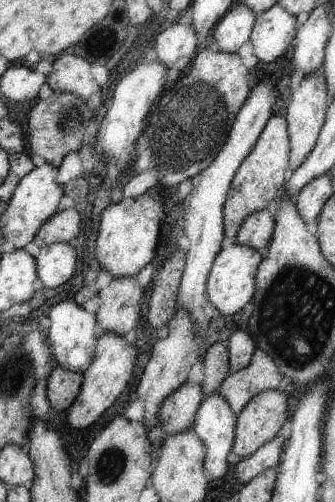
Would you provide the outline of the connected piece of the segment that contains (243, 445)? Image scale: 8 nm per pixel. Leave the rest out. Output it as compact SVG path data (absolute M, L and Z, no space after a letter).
M268 389L252 397L240 411L236 427L235 459L247 459L268 441L276 438L288 420L288 398L280 391Z

